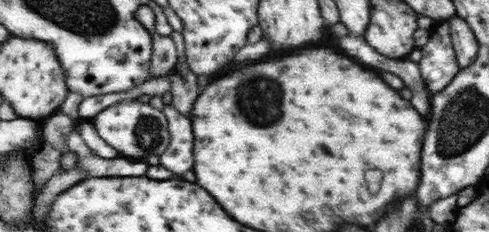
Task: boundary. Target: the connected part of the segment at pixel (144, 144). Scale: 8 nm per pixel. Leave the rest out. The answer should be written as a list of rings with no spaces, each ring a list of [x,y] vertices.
[[[124,101],[107,108],[95,118],[95,128],[113,148],[117,148],[123,157],[133,156],[134,160],[145,160],[150,156],[161,156],[171,142],[169,136],[170,120],[161,110],[151,104],[137,101]]]

